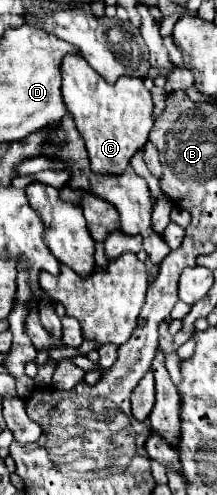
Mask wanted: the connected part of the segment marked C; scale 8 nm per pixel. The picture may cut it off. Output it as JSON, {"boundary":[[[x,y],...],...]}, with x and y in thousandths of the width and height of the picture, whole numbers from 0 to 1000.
{"boundary":[[[309,109],[281,125],[281,186],[300,214],[346,238],[355,263],[392,283],[419,339],[475,352],[548,352],[585,339],[604,315],[668,295],[705,255],[705,206],[650,158],[558,154],[530,170],[493,170],[382,117]]]}

